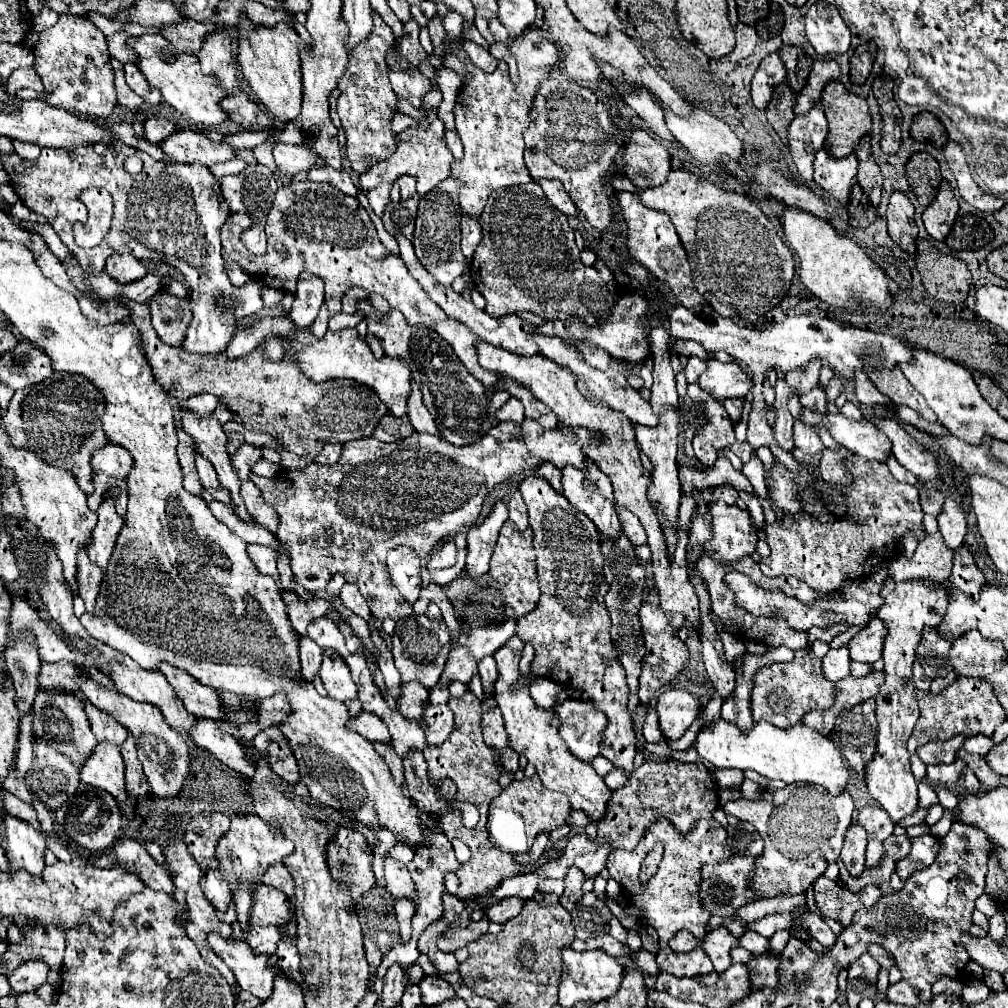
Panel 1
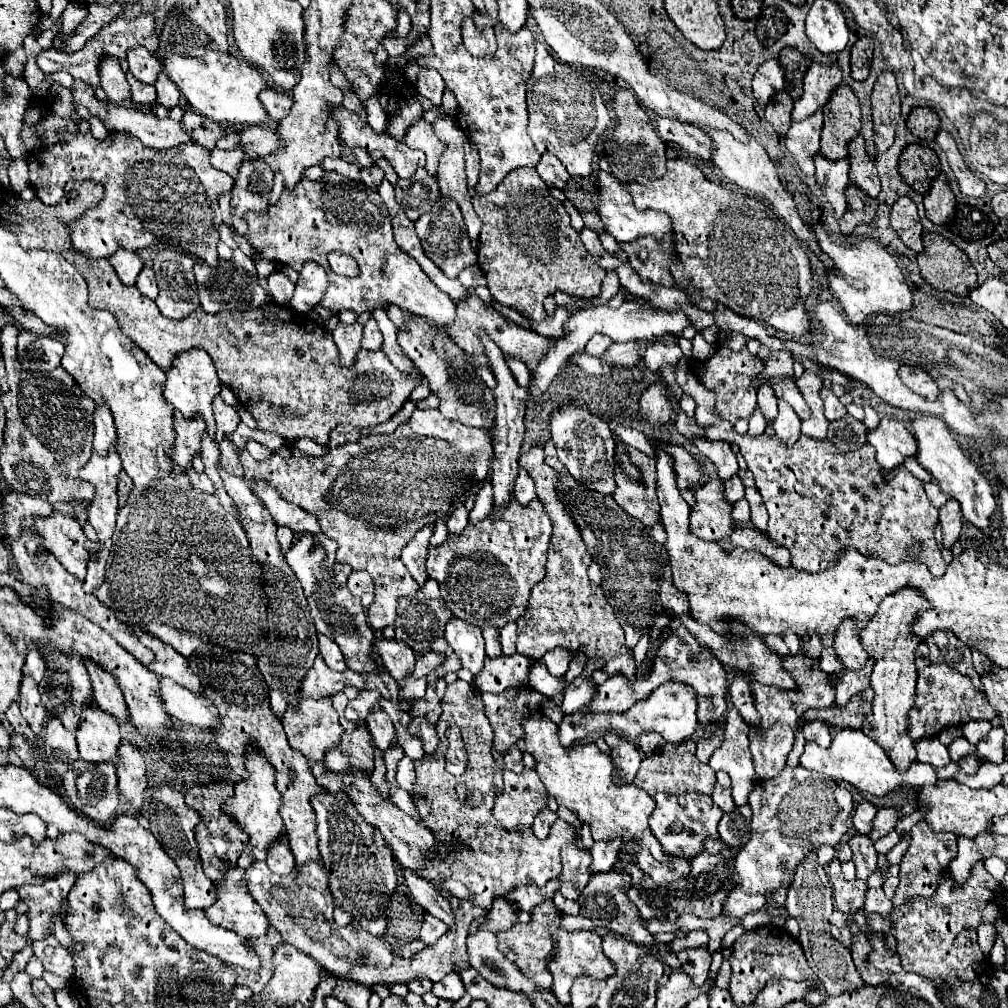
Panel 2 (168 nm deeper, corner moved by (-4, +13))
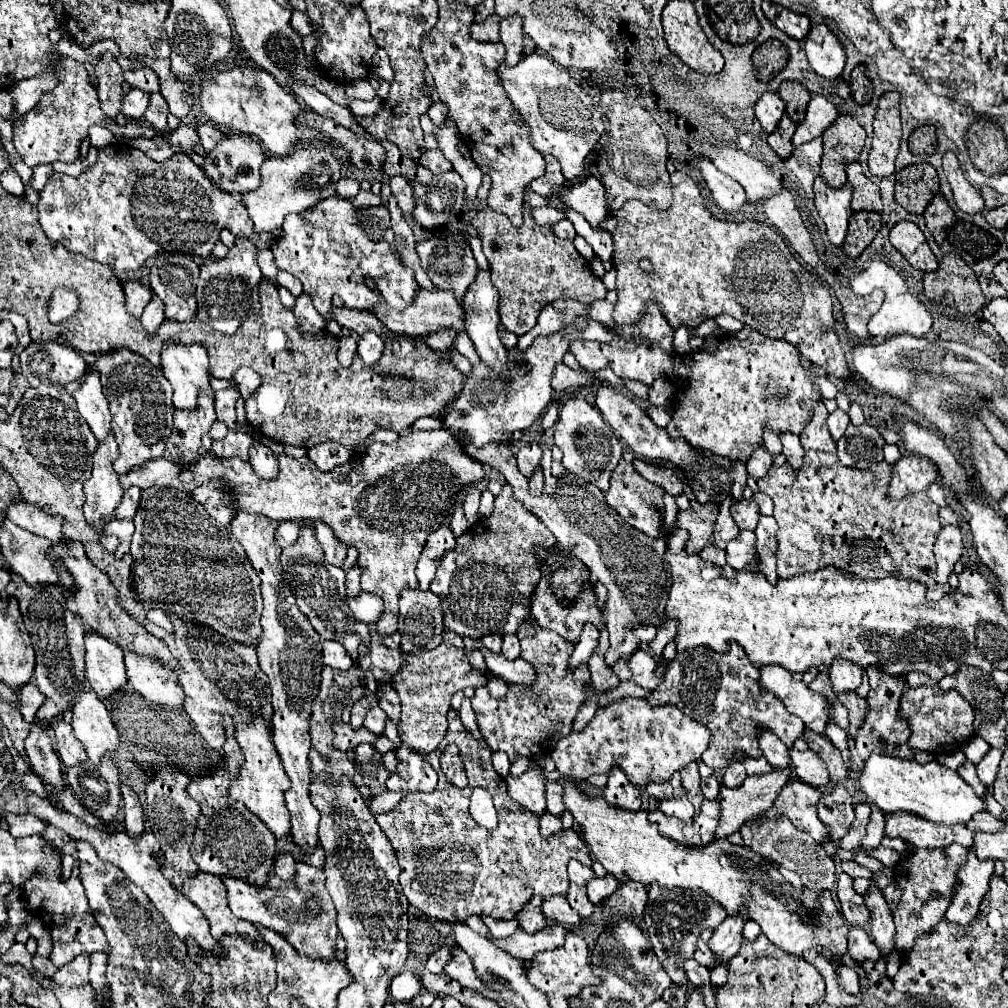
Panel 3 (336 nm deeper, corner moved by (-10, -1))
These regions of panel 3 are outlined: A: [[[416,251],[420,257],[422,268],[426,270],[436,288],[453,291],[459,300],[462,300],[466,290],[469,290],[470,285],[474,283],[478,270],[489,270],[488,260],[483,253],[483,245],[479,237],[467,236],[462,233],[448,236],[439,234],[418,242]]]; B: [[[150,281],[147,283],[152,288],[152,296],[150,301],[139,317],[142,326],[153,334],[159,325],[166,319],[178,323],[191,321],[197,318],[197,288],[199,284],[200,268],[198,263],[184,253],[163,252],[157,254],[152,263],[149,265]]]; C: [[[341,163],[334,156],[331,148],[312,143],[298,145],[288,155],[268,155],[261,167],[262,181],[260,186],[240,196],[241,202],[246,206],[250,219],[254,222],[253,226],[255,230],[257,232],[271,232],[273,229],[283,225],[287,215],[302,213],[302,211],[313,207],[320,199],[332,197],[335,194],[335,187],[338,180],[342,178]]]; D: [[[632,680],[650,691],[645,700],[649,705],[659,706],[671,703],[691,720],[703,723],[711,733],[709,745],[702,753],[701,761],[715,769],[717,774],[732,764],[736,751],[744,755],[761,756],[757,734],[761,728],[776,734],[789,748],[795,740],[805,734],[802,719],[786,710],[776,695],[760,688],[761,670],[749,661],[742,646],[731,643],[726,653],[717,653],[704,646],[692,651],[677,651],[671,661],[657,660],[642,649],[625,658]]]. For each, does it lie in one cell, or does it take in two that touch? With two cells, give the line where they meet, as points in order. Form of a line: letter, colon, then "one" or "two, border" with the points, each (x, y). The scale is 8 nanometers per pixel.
A: two, border (469, 236), (468, 241), (471, 253), (479, 269)
B: two, border (153, 291), (163, 303), (165, 316)
C: one
D: two, border (659, 661), (654, 673), (660, 680), (650, 692)

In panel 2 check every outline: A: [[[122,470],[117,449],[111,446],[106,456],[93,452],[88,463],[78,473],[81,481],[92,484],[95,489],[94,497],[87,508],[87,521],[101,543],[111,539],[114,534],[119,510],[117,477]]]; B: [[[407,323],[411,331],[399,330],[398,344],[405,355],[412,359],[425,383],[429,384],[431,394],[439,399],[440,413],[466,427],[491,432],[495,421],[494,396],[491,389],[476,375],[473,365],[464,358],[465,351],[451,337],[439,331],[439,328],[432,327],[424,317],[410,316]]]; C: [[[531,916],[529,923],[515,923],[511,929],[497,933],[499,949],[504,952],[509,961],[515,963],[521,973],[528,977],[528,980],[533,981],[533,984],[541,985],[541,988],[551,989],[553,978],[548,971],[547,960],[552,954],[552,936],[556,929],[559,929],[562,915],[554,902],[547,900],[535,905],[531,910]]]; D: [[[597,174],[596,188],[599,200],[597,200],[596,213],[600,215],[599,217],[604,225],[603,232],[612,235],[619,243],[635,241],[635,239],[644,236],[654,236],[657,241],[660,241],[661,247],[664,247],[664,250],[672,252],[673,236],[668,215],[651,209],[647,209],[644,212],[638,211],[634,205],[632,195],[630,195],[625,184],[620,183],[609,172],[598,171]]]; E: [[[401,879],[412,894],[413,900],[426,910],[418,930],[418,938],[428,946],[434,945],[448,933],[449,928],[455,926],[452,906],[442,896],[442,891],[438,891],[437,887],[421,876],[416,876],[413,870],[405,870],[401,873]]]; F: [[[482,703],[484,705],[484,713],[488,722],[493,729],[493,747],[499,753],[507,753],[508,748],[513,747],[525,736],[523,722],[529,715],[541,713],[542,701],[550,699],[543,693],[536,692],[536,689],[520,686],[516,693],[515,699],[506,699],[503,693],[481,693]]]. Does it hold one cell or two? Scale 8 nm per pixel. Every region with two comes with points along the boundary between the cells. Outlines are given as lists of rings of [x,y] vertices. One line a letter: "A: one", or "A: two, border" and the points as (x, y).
A: one
B: one
C: one
D: one
E: two, border (426, 912), (436, 916), (448, 928)
F: one

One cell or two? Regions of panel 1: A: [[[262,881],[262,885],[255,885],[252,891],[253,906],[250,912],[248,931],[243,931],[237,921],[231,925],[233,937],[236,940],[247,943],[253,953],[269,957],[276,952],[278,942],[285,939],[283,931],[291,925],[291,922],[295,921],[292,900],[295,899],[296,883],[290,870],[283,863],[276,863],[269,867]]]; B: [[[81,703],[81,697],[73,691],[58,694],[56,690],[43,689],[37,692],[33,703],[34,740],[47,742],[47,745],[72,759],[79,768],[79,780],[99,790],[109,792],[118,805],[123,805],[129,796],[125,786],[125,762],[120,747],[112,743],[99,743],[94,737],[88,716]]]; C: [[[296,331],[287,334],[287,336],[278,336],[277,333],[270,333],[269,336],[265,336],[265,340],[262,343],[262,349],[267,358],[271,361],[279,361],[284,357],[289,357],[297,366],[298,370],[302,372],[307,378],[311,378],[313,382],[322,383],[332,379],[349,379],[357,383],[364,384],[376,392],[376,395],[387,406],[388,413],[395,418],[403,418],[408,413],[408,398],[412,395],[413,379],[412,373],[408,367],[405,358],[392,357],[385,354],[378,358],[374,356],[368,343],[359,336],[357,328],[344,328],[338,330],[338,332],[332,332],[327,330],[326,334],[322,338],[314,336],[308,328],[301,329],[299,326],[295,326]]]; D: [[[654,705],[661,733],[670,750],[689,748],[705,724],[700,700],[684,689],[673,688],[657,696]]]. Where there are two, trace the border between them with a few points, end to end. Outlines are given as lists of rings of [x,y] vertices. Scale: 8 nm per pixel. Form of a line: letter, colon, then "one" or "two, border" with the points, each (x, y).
A: two, border (262, 883), (279, 889), (291, 900)
B: two, border (98, 742), (89, 755), (79, 768)
C: one
D: two, border (700, 712), (681, 737), (674, 740), (666, 740)

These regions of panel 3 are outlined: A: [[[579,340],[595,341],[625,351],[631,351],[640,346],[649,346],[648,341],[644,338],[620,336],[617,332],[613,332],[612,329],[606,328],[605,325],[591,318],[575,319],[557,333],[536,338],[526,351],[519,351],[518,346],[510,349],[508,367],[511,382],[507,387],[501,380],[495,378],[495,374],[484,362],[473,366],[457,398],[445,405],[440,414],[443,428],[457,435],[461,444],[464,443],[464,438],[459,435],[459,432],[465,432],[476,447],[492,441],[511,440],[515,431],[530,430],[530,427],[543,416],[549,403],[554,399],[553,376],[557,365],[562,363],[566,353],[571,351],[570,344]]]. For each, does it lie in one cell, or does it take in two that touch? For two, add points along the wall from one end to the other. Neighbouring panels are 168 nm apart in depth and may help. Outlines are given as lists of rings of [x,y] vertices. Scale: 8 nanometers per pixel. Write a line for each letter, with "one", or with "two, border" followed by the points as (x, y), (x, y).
A: one

